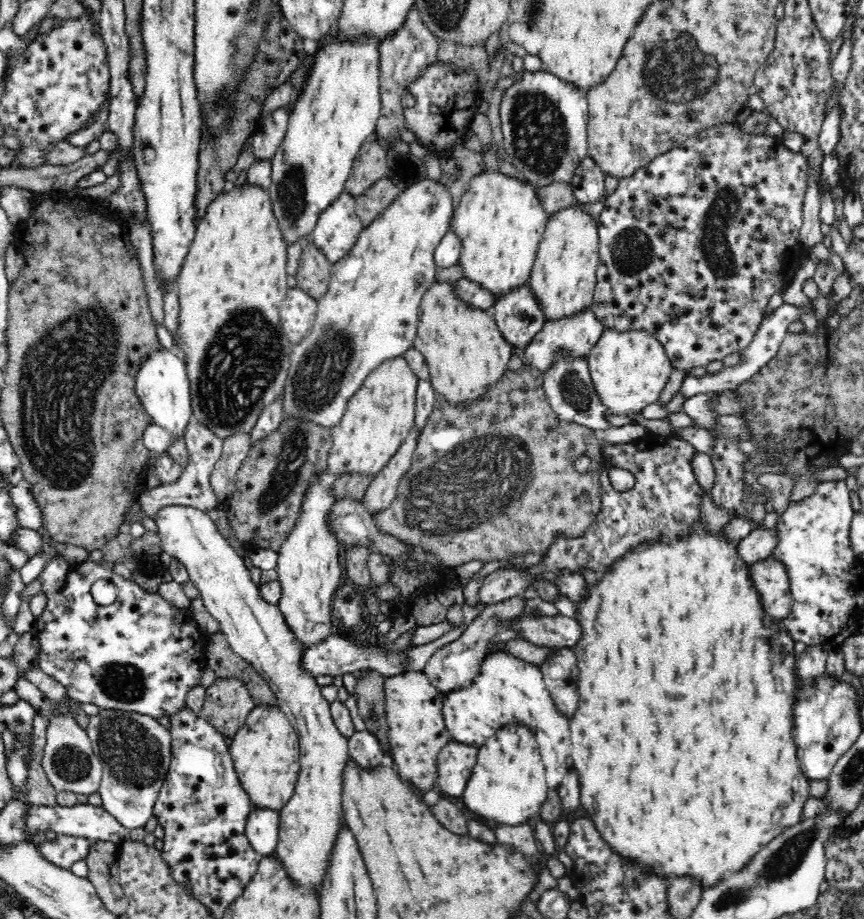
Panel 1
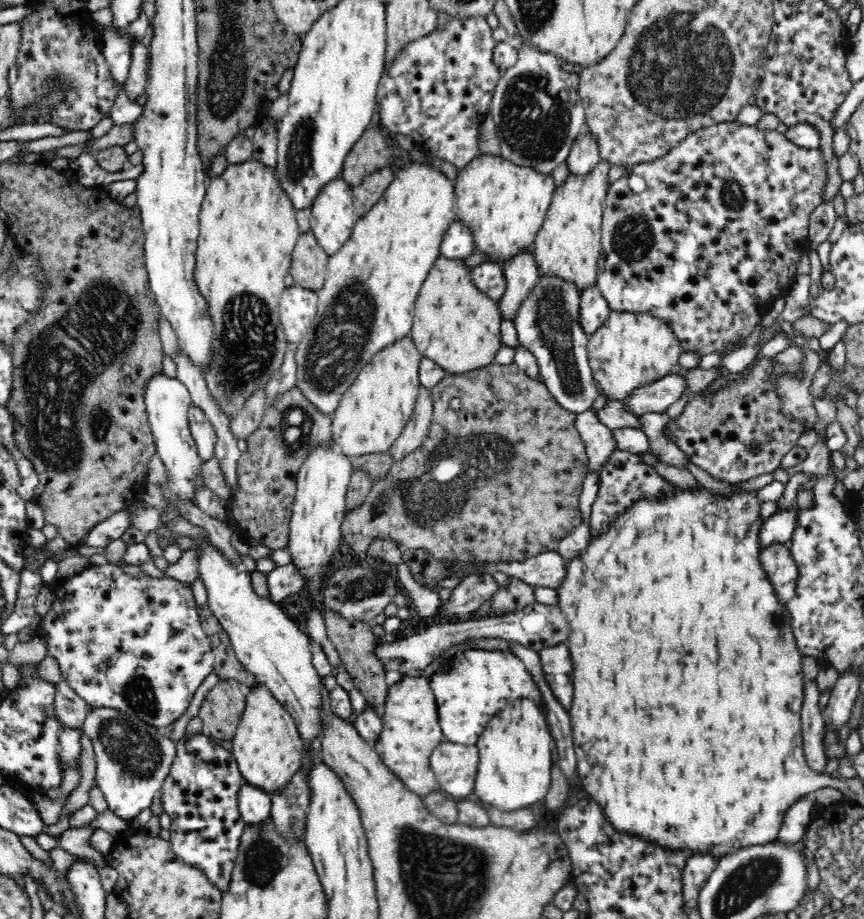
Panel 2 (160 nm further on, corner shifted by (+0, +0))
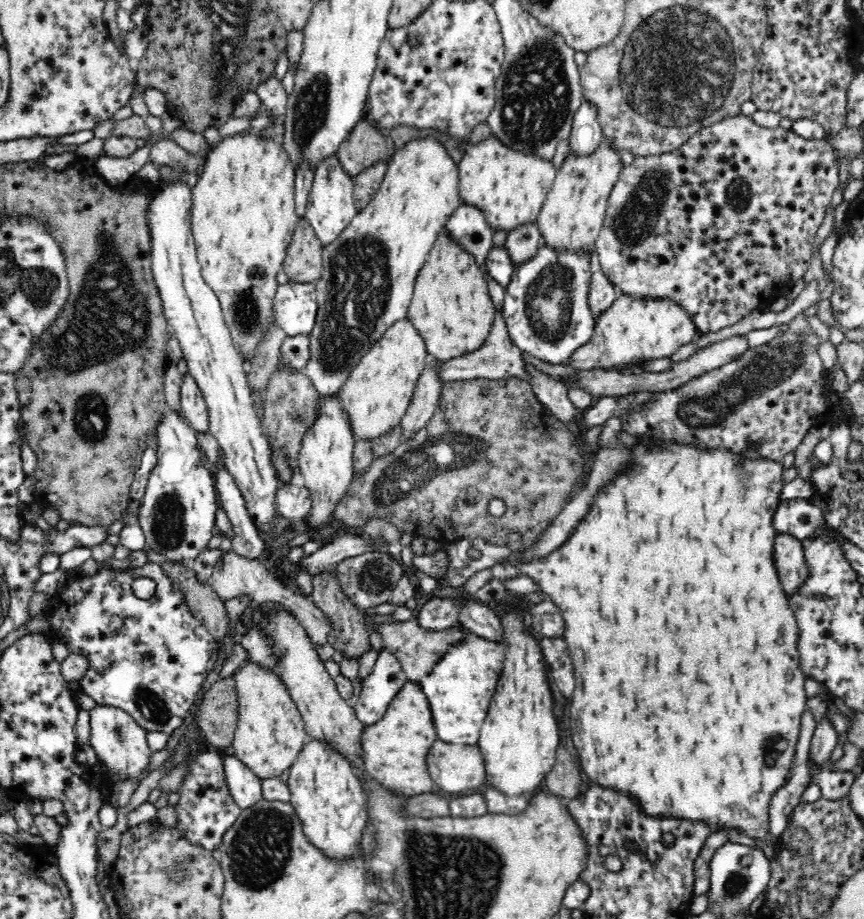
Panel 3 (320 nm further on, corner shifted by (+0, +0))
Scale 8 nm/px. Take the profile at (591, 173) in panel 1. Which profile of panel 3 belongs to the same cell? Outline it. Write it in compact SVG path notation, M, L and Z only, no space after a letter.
M582 96L582 102L573 118L573 126L569 136L571 152L574 154L590 154L604 140L602 127L598 122L597 106Z

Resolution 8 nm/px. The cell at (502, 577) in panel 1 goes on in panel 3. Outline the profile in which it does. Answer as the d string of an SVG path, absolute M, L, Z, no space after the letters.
M433 596L415 612L418 625L424 630L438 632L449 629L457 625L458 620L458 603L454 597Z

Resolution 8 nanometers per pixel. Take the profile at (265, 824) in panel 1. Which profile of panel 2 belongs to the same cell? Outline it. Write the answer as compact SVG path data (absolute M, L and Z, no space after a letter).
M247 780L240 784L237 796L238 810L247 824L258 824L268 818L268 814L271 814L270 798L271 793L248 784Z

